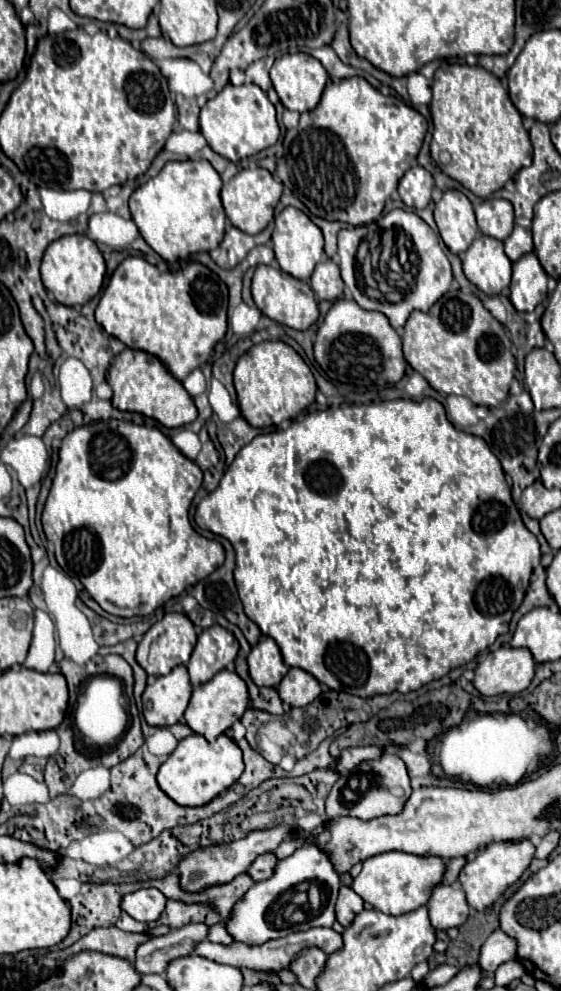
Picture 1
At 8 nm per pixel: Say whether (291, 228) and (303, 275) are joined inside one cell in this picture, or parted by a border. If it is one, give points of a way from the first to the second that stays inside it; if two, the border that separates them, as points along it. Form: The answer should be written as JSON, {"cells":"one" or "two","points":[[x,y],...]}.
{"cells":"one","points":[[297,251]]}

